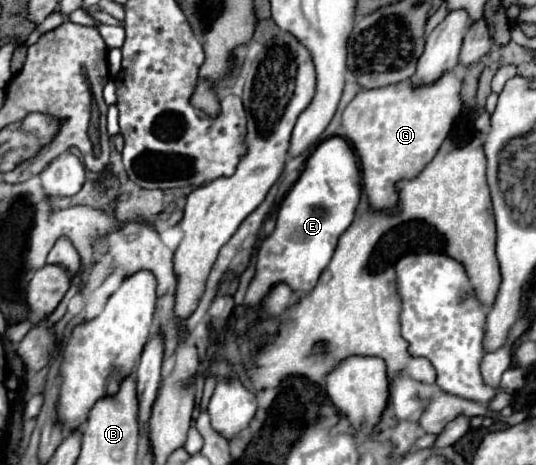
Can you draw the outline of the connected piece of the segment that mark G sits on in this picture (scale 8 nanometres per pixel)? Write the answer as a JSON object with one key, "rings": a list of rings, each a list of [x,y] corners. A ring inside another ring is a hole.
{"rings":[[[447,72],[431,86],[413,88],[409,82],[399,82],[385,88],[361,90],[349,102],[343,112],[343,130],[351,144],[355,142],[363,190],[375,212],[393,212],[397,208],[397,180],[411,180],[433,160],[461,112],[459,90],[461,80],[453,72]]]}

